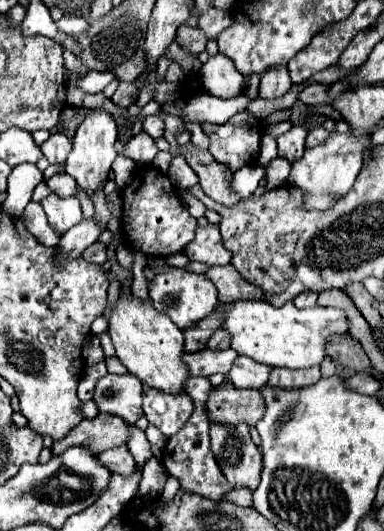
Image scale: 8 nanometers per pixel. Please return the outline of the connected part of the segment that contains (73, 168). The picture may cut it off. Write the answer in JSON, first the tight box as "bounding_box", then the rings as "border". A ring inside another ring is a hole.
{"bounding_box":[66,108,118,194],"border":[[[104,108],[90,110],[86,114],[86,118],[82,120],[82,124],[78,126],[78,130],[74,134],[74,148],[66,160],[66,174],[70,174],[80,188],[88,190],[88,194],[92,194],[102,182],[106,182],[110,166],[112,166],[114,158],[118,156],[116,146],[114,146],[116,138],[118,138],[118,132],[116,132],[114,116],[110,112],[106,112]]]}

